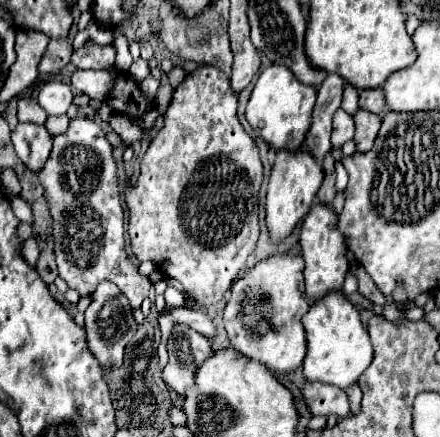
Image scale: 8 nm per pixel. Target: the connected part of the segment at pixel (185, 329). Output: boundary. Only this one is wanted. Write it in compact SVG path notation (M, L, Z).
M178 324L168 338L168 354L170 362L164 368L164 382L174 392L184 394L188 388L192 388L196 366L200 366L212 354L212 348L206 336L198 334L190 326Z

